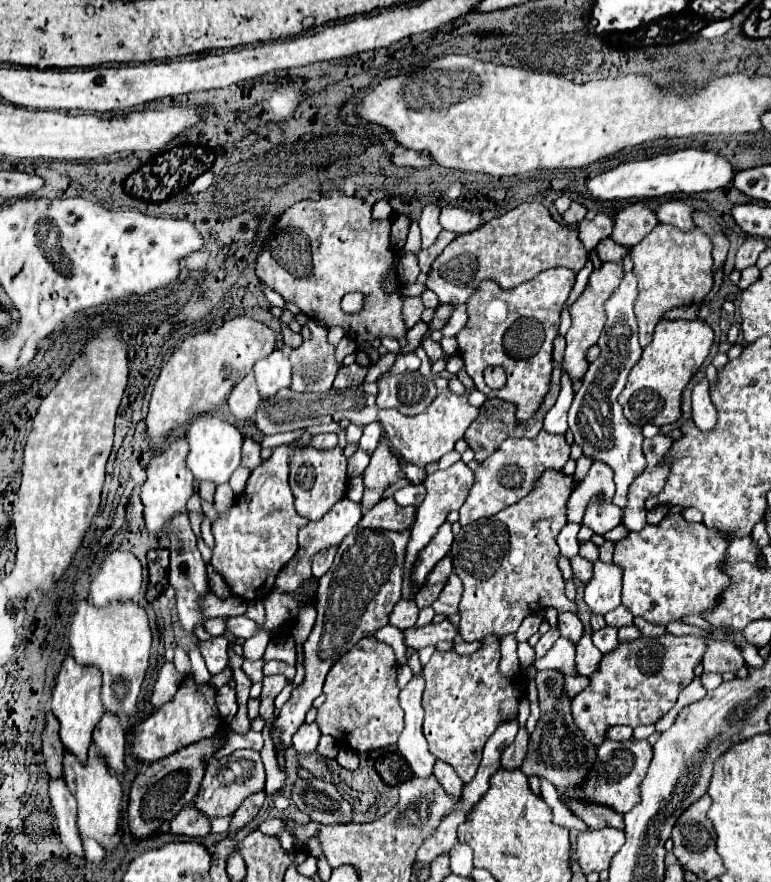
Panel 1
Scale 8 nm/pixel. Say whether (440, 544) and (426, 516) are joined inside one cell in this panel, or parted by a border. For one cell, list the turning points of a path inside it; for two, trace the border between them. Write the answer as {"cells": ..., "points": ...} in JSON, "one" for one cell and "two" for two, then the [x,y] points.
{"cells":"two","points":[[414,587],[412,582],[412,566],[415,566],[415,561],[419,558],[421,551],[429,544],[429,541],[437,534],[439,527],[446,521]]}

